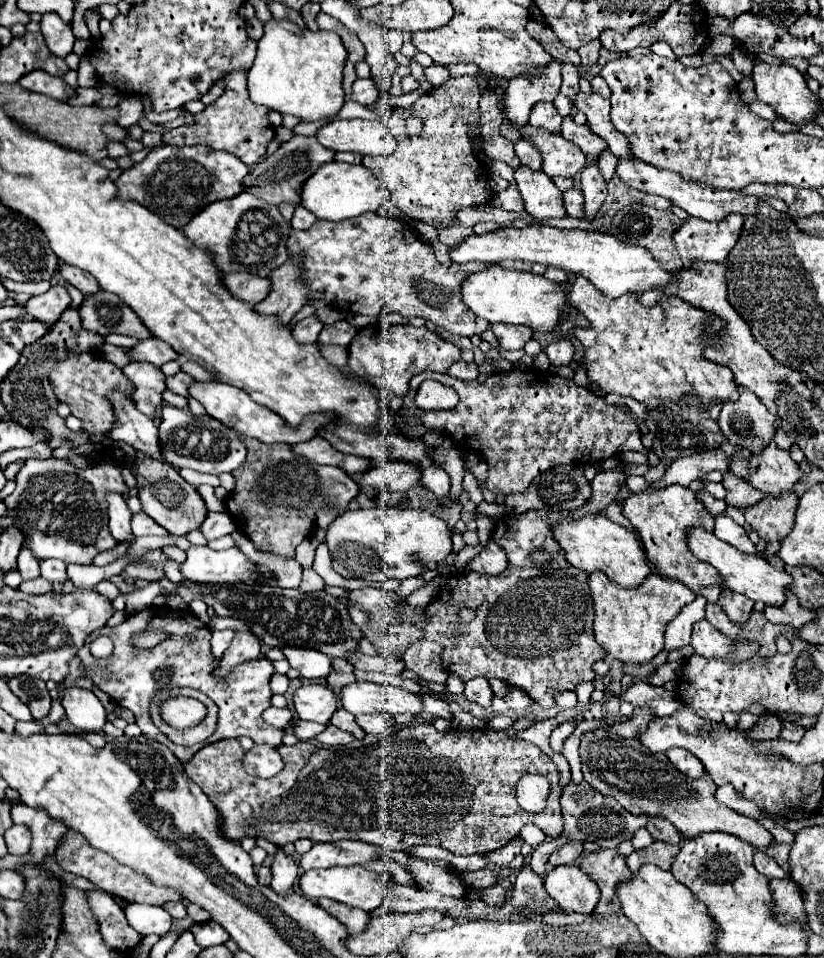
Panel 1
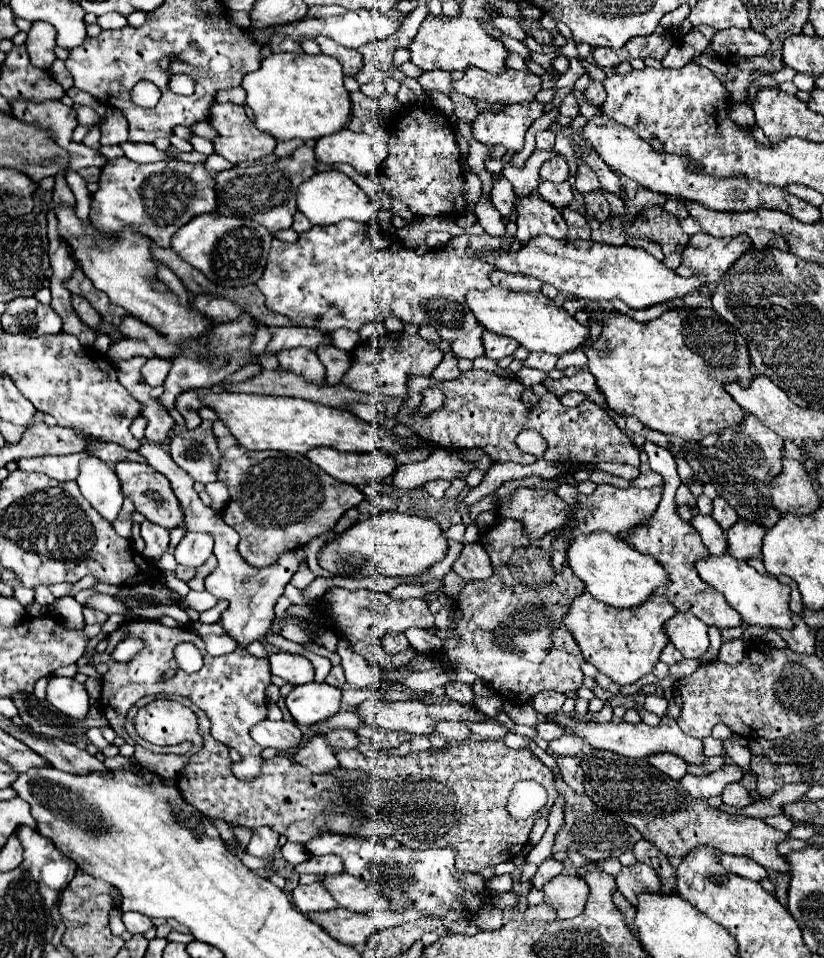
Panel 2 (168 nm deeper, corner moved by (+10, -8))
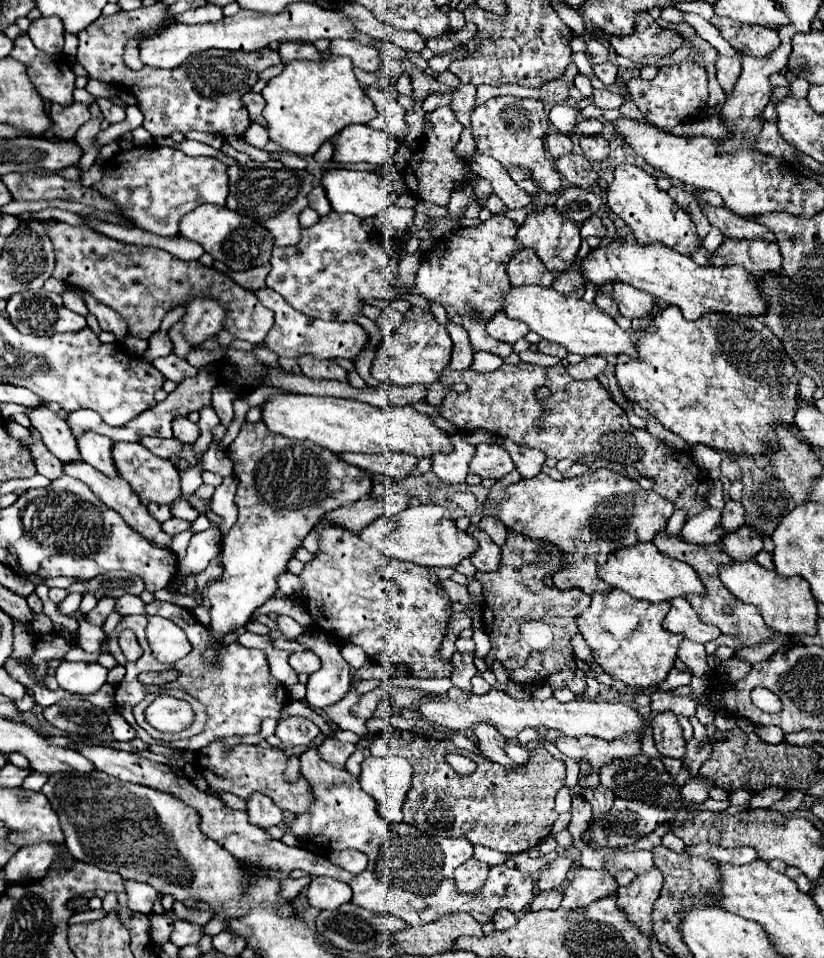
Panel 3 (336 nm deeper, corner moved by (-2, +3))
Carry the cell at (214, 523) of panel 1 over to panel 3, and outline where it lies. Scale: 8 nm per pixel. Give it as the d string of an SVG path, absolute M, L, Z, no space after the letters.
M218 528L192 534L188 554L182 558L184 566L178 568L178 576L186 576L190 572L202 572L208 566L208 562L220 552L220 542L222 534Z

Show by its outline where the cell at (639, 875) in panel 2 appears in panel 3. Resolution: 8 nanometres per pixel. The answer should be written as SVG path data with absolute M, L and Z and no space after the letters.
M652 868L644 876L636 876L626 888L618 888L618 908L644 932L652 932L652 904L660 896L664 876Z

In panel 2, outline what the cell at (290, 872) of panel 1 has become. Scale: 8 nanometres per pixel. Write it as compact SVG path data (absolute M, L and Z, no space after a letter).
M258 827L252 831L252 839L246 847L246 851L250 851L250 855L258 855L258 857L266 857L274 853L274 847L278 845L278 833L270 827Z

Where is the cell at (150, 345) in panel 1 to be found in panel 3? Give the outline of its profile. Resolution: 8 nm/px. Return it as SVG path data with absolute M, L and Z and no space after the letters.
M174 354L164 356L164 358L156 358L156 360L152 362L152 366L154 366L158 372L162 372L164 378L174 380L174 382L182 382L184 378L196 376L196 372L198 372L198 370L196 370L194 366L190 366L184 358L178 358L178 356L174 356Z

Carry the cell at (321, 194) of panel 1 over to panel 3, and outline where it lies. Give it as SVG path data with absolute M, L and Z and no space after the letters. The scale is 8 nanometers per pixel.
M326 170L322 176L322 188L330 200L334 212L352 212L360 218L378 216L398 198L398 192L382 180L376 172L360 172L360 170Z

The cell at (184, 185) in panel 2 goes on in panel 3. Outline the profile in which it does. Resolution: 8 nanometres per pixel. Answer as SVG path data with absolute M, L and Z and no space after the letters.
M148 144L134 146L118 152L104 164L104 176L94 188L112 200L120 212L128 212L132 222L148 232L160 236L176 236L178 222L184 214L200 204L226 204L228 176L226 164L210 156L186 156L184 152L168 146Z

